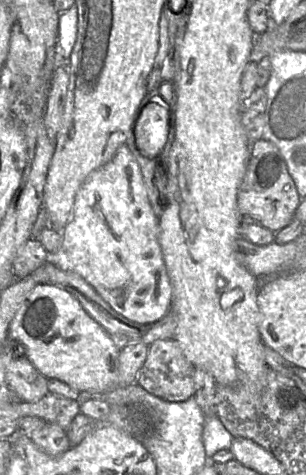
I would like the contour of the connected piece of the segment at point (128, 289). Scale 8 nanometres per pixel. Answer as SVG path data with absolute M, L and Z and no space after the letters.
M126 144L121 145L110 161L93 171L83 182L75 197L71 219L63 229L62 234L63 243L61 248L54 254L48 254L47 262L54 264L64 271L80 275L96 290L96 292L112 307L114 311L136 324L155 324L170 313L172 303L172 286L166 271L159 243L159 218L155 215L148 200L140 168Z

